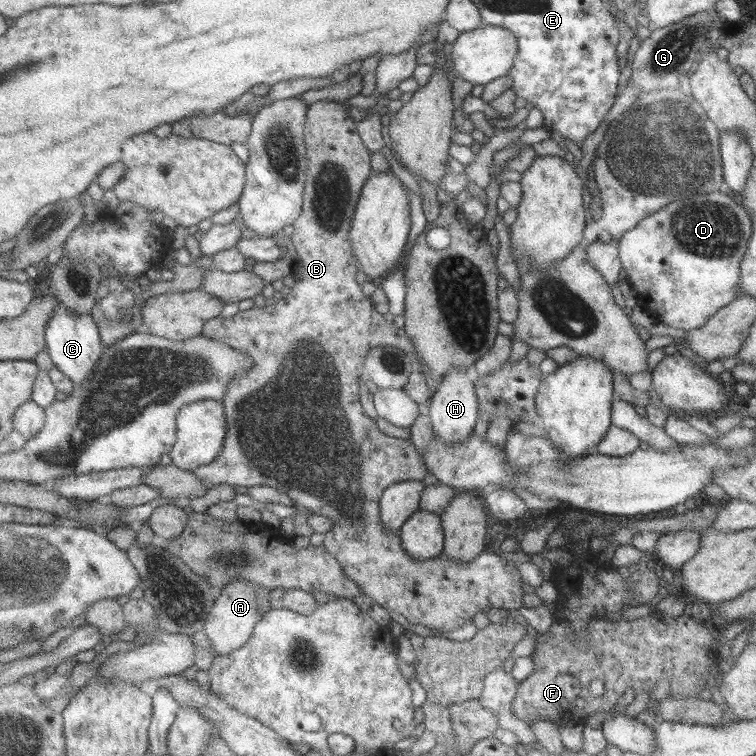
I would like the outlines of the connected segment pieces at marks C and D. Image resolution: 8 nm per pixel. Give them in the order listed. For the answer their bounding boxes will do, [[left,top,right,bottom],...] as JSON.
[[46,301,106,387],[617,191,751,331]]

